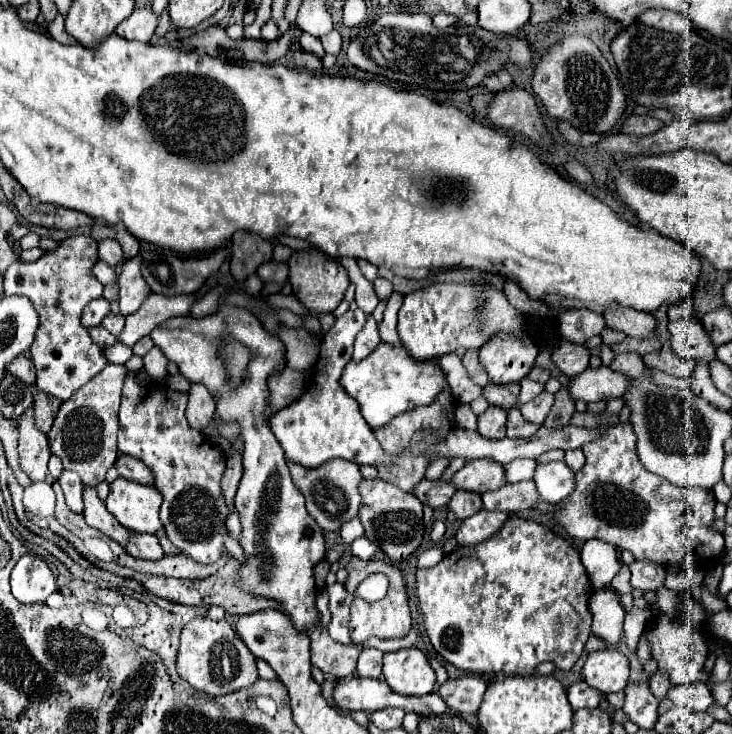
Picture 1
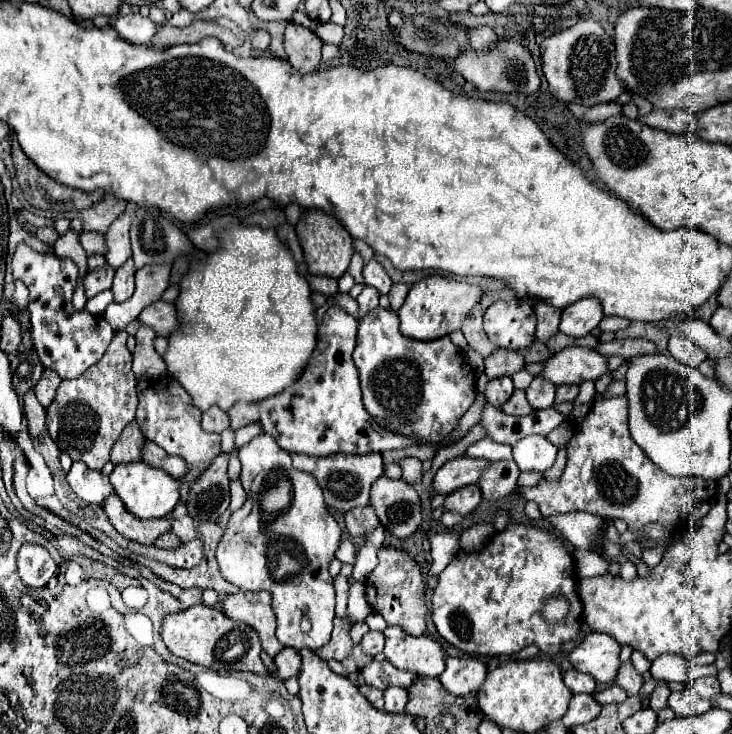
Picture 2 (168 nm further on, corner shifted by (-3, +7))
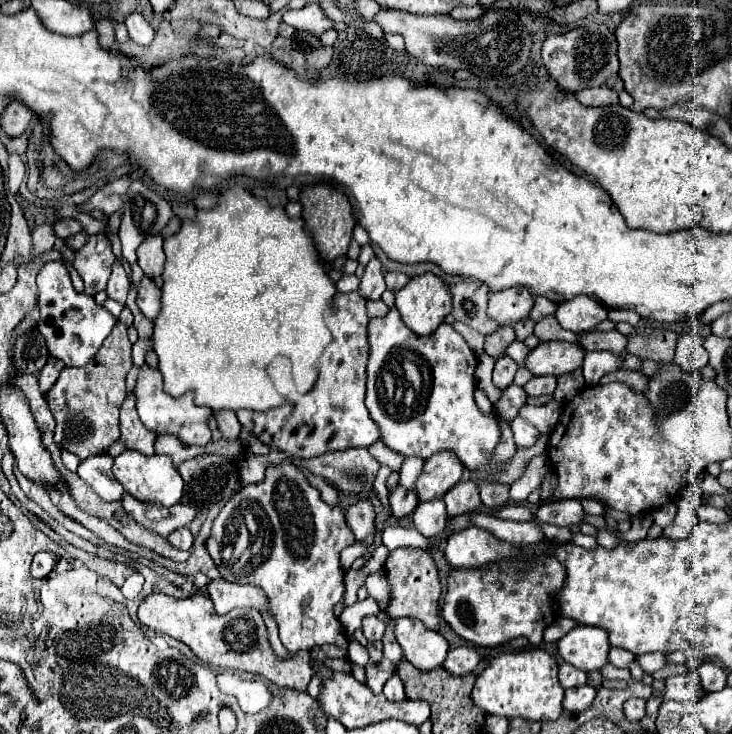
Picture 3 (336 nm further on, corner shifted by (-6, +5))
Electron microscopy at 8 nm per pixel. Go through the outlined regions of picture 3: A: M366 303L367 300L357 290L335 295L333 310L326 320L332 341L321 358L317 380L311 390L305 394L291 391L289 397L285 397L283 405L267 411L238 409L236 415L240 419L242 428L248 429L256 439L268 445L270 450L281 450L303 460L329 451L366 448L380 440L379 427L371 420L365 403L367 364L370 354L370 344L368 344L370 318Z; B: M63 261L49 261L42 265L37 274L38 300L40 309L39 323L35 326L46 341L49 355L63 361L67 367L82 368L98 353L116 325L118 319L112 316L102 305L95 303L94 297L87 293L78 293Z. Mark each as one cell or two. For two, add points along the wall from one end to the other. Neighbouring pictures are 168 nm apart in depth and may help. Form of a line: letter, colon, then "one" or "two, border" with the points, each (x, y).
A: one
B: one

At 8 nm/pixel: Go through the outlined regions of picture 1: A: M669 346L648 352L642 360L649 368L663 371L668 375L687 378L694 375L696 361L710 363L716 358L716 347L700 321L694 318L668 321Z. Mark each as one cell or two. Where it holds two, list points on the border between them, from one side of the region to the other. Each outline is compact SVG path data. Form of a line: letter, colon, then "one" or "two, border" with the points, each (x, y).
A: two, border (669, 346), (679, 357), (695, 361)

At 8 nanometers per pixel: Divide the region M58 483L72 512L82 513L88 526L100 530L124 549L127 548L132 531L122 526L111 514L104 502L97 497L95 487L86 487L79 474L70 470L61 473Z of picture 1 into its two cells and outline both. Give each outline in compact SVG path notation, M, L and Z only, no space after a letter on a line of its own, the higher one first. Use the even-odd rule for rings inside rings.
M64 470L58 478L58 483L63 490L65 502L72 512L84 512L84 489L86 486L81 481L77 472Z
M89 486L84 489L84 512L82 514L85 521L87 521L88 526L100 530L126 549L132 531L118 522L104 502L97 497L95 490L95 487Z

